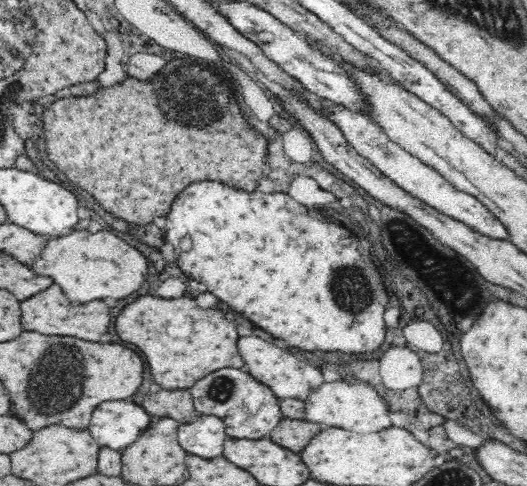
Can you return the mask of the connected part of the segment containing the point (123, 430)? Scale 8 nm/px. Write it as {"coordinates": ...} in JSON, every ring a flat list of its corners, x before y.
{"coordinates":[[111,400,97,406,89,430,101,446,121,450,133,444,149,428,149,424,151,416,141,406,125,400]]}

